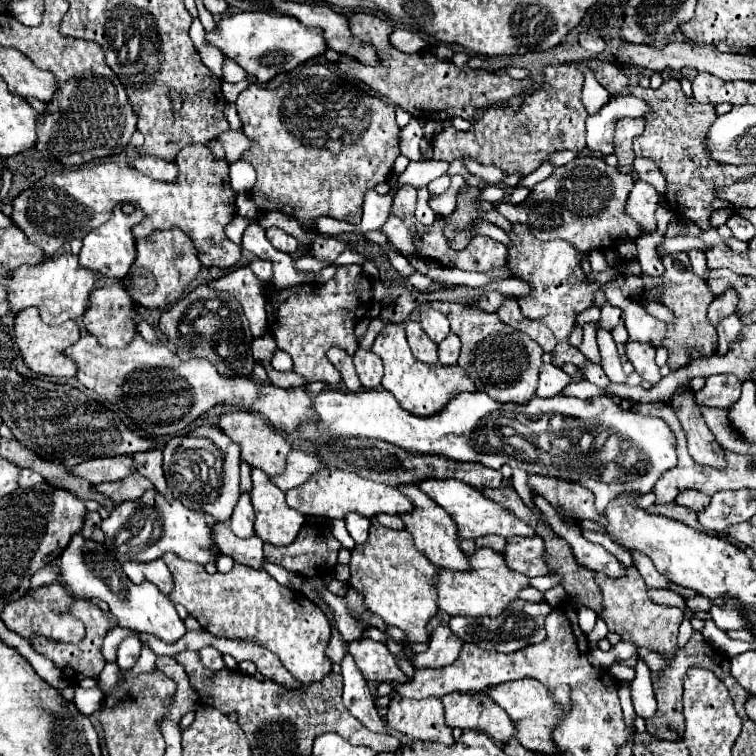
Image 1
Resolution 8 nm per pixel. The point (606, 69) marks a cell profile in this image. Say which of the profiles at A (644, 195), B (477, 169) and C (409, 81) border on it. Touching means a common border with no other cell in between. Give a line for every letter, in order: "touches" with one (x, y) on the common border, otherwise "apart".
A: apart
B: touches (485, 164)
C: touches (493, 104)

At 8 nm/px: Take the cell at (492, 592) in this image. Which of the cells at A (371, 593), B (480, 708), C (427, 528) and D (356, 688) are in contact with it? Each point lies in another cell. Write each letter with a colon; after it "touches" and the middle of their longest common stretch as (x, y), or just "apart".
A: touches (436, 591)
B: apart
C: touches (458, 570)
D: apart

